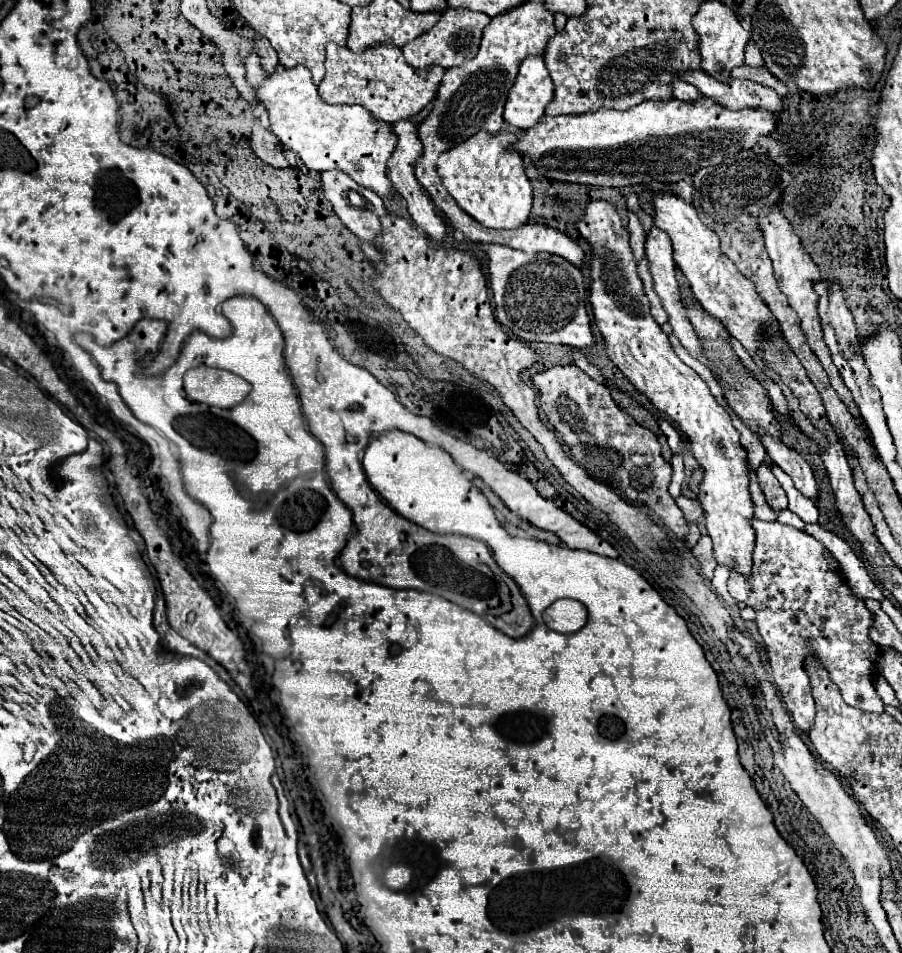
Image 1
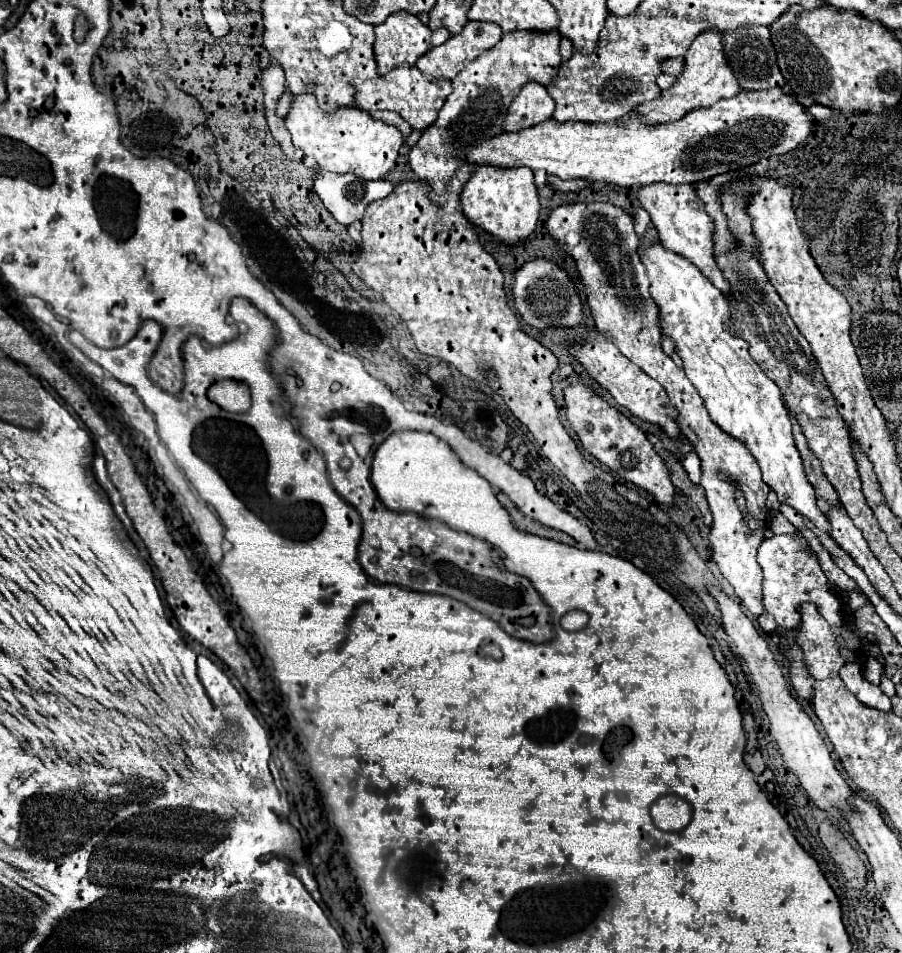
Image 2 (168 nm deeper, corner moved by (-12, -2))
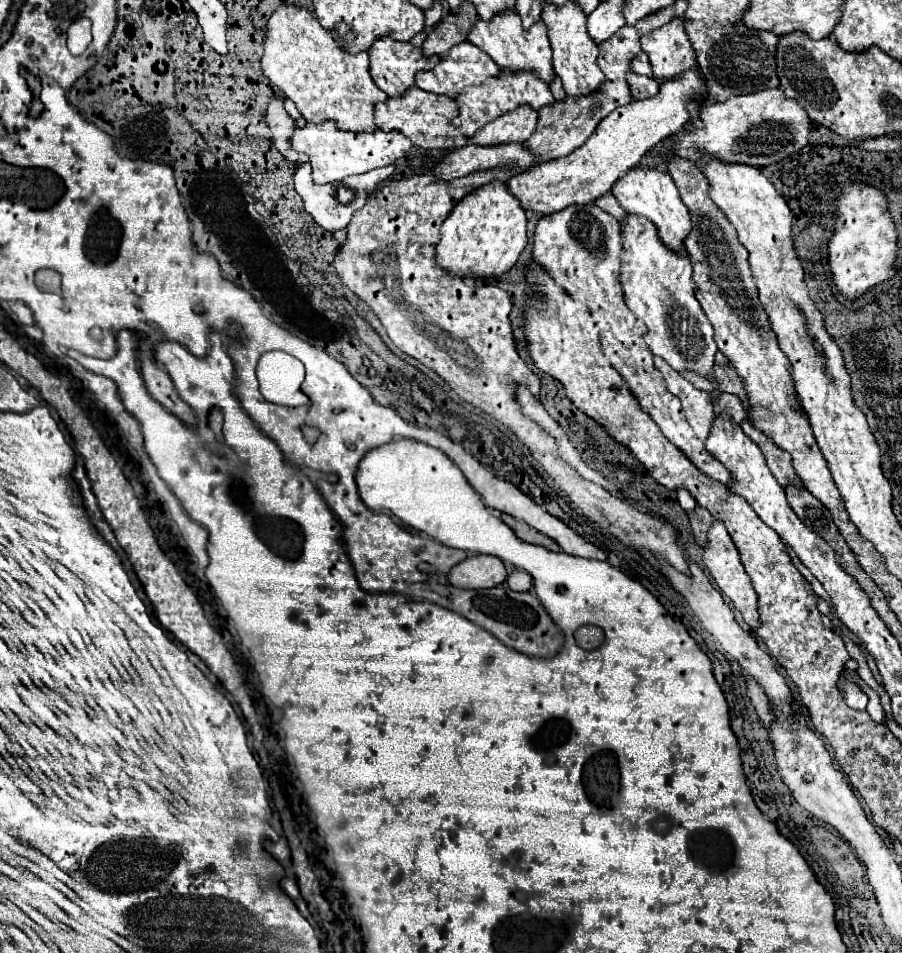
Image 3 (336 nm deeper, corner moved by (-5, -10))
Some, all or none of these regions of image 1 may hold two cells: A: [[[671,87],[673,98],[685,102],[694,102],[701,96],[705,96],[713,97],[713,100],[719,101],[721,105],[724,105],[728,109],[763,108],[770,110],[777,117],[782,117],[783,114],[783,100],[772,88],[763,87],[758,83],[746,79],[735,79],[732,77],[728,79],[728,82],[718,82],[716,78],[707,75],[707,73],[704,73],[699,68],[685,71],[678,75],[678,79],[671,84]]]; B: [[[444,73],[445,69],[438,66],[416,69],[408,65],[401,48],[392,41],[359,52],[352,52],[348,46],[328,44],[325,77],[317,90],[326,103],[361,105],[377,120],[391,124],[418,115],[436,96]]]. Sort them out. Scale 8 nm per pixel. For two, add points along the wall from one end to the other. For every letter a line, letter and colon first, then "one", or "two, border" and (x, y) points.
A: two, border (678, 79), (691, 83), (701, 95)
B: one

